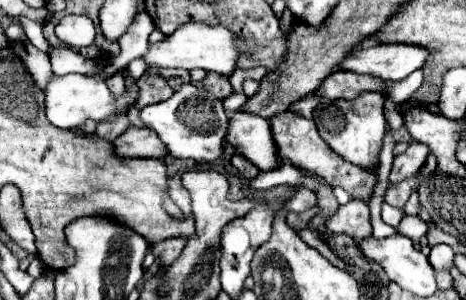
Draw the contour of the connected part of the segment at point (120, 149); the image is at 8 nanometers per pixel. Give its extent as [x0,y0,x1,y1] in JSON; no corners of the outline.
[112,126,166,158]

